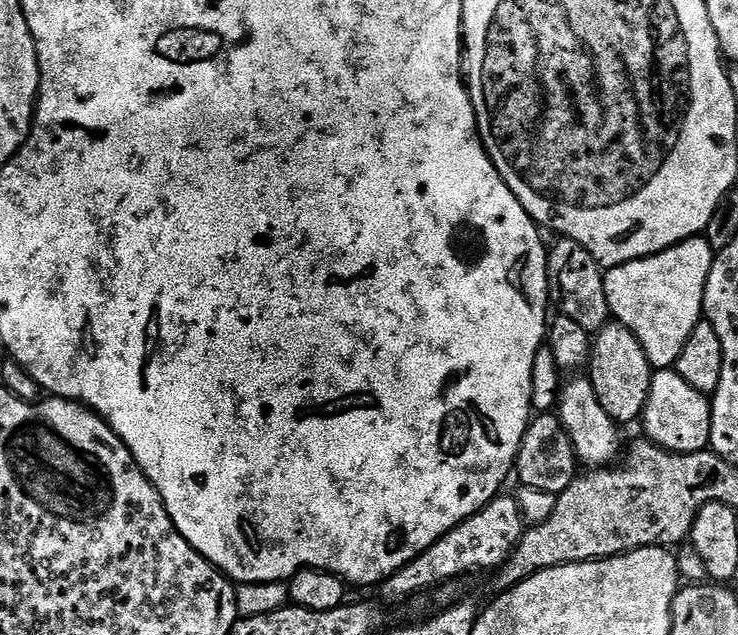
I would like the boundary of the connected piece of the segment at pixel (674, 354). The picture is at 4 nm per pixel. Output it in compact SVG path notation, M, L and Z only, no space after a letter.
M703 235L692 236L641 260L631 260L604 272L604 289L612 316L638 338L653 369L673 367L686 338L702 318L706 278L713 250Z

